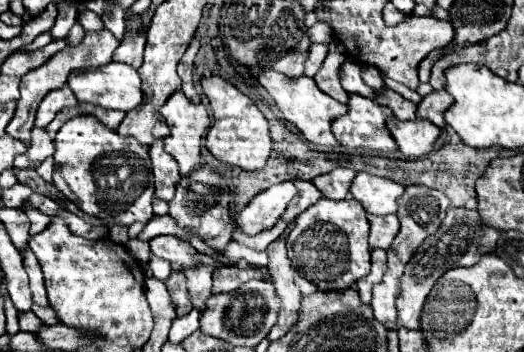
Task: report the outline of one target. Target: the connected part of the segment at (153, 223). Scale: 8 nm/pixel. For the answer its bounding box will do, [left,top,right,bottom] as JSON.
[138,214,217,260]

